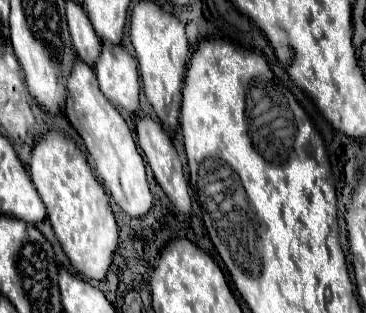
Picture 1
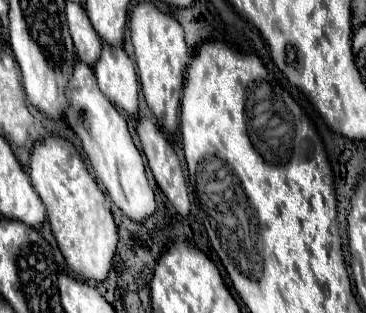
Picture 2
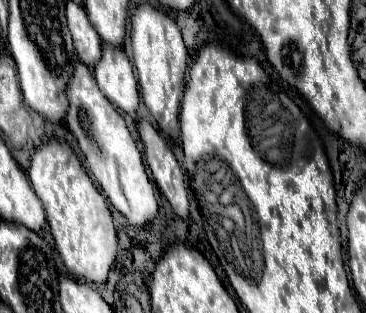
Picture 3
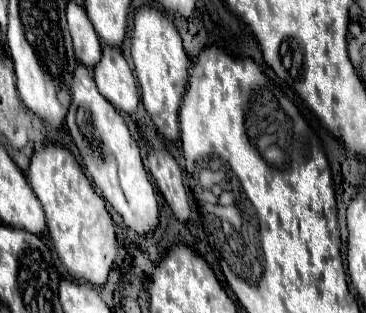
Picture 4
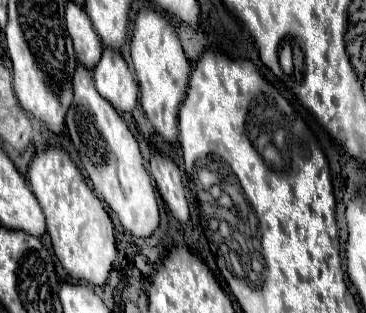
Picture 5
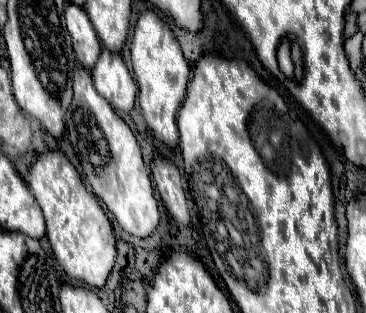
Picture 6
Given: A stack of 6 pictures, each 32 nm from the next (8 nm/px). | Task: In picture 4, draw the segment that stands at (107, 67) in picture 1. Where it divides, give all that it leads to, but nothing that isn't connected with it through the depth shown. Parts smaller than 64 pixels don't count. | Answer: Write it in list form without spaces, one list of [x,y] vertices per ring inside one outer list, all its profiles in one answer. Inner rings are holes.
[[[102,48],[102,60],[94,68],[94,80],[98,92],[116,108],[126,114],[134,114],[138,106],[138,84],[124,60],[122,52],[116,48]]]

